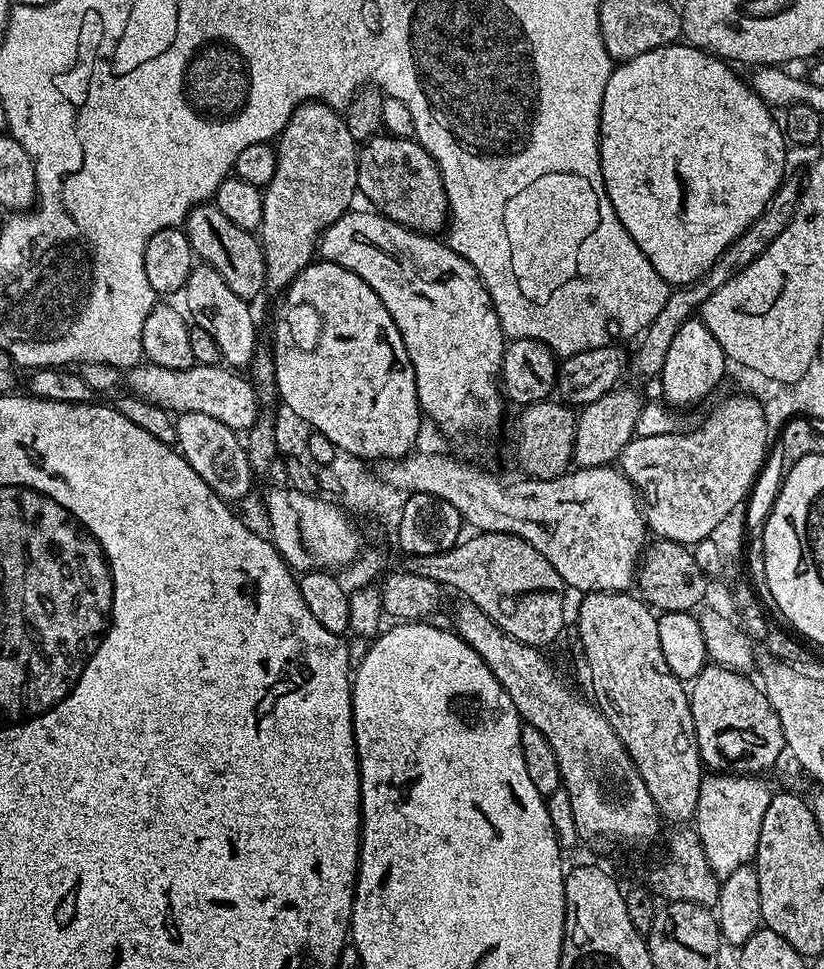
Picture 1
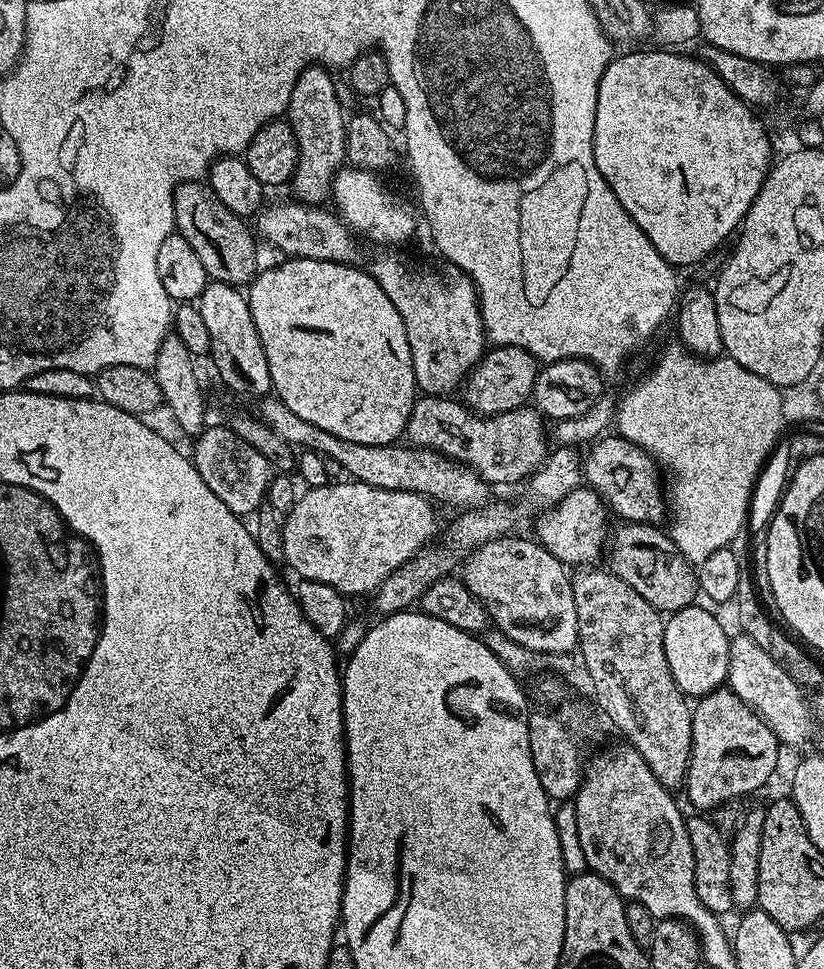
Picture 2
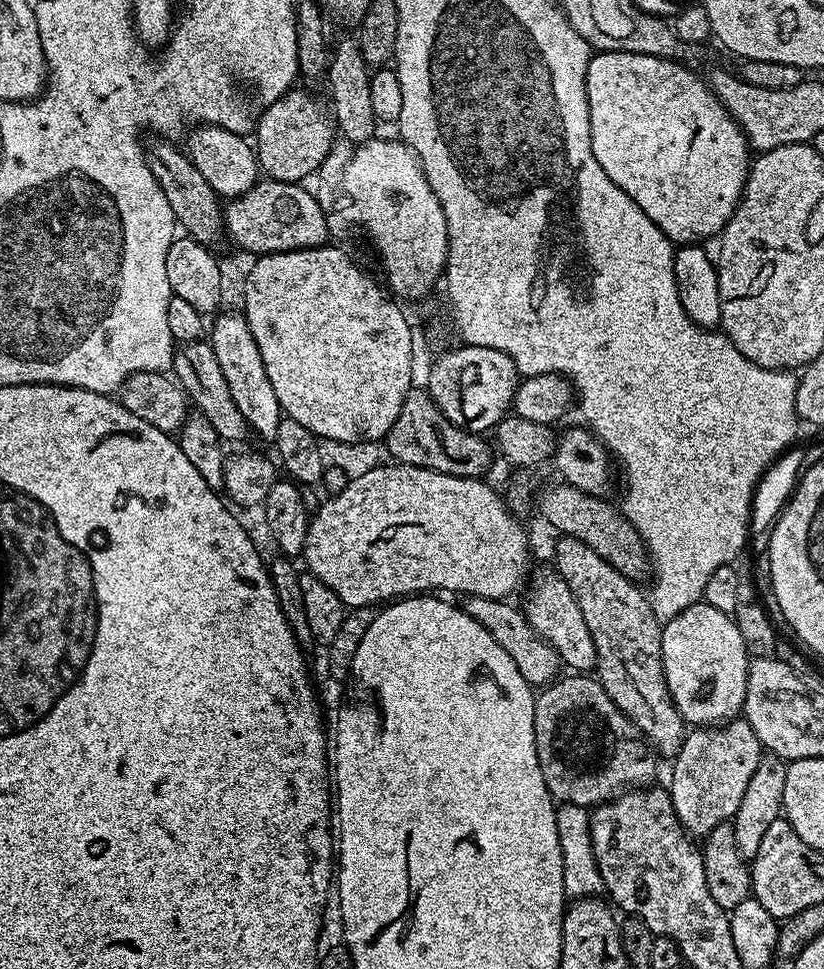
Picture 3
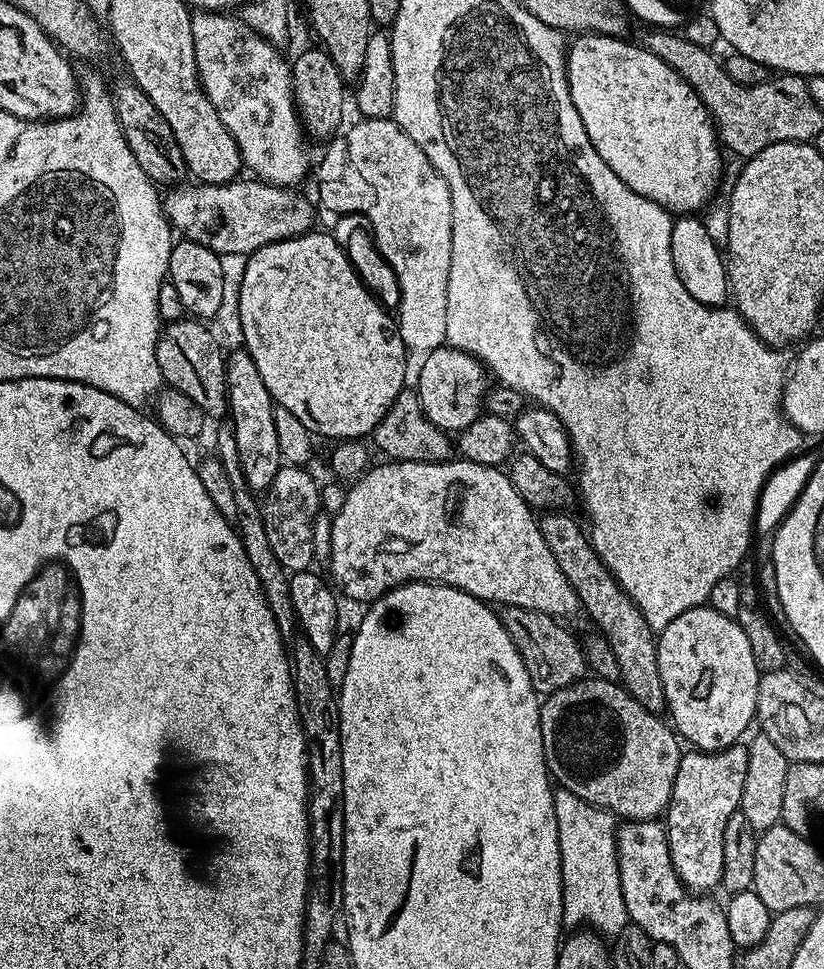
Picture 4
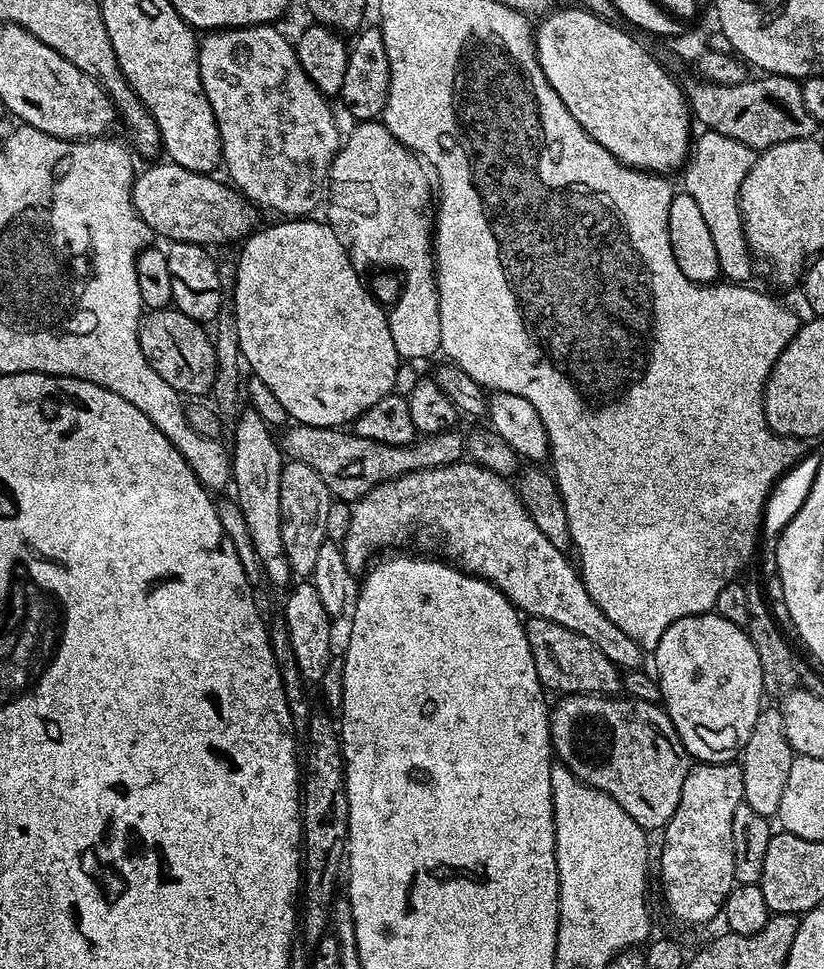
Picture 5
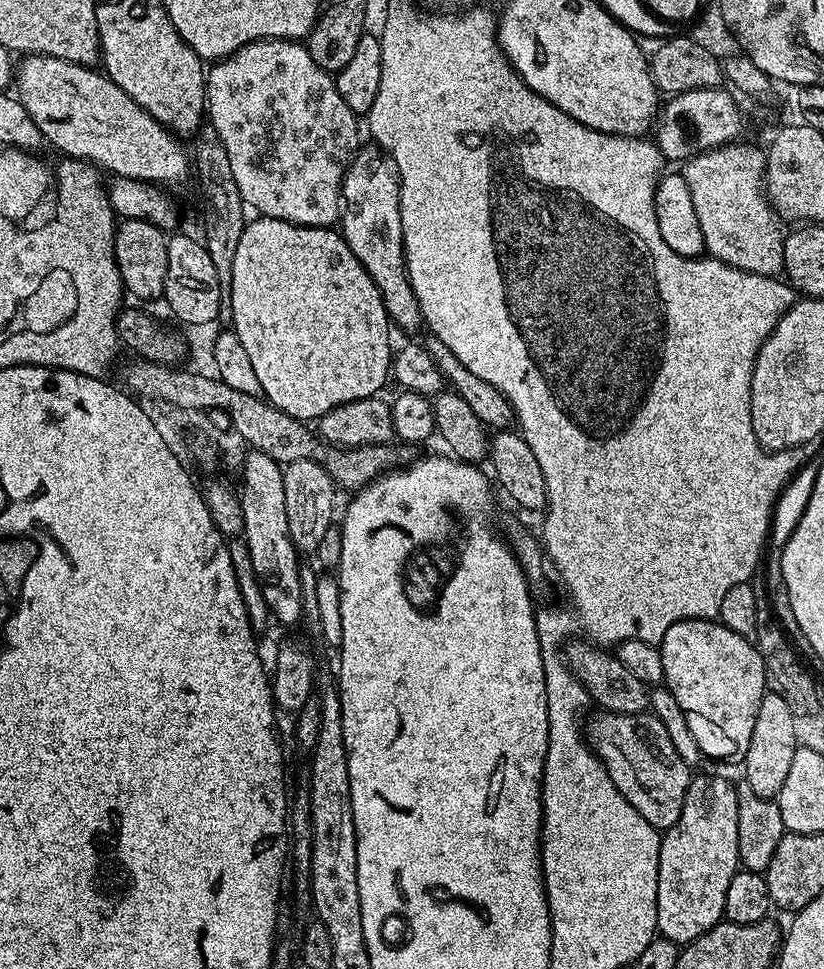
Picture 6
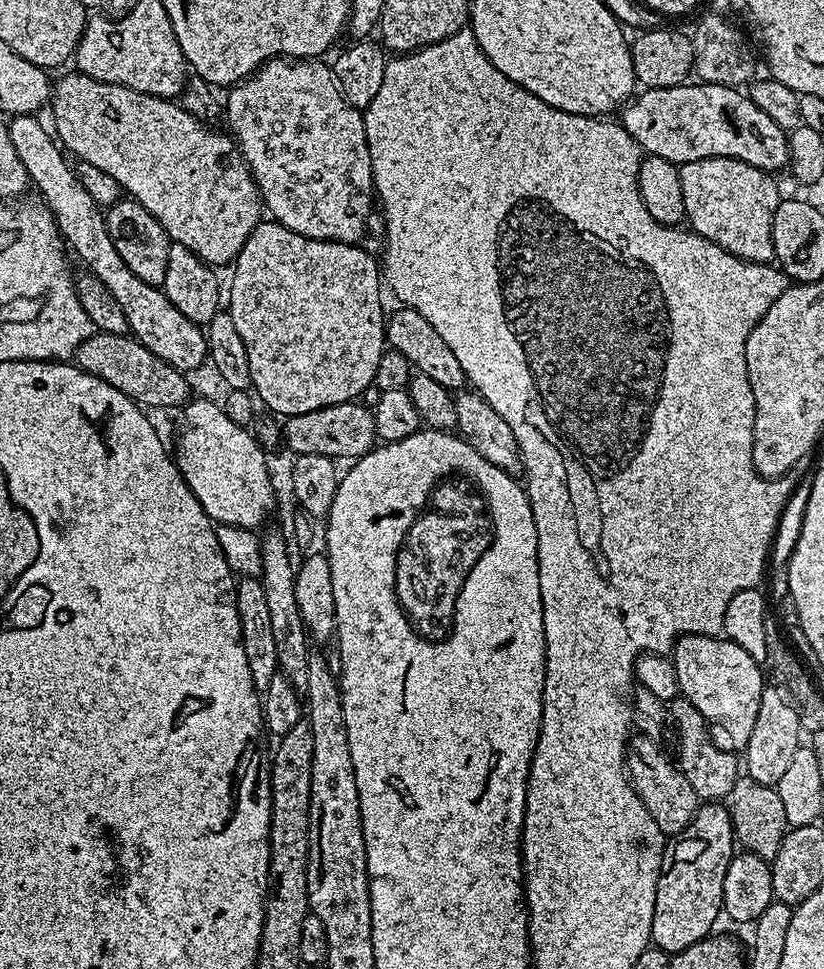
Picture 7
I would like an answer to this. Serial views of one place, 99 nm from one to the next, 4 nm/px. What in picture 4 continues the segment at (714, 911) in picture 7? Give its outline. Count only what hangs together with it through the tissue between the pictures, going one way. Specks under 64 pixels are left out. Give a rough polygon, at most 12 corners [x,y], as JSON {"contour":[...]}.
{"contour":[[747,747],[688,750],[666,809],[674,870],[720,888]]}

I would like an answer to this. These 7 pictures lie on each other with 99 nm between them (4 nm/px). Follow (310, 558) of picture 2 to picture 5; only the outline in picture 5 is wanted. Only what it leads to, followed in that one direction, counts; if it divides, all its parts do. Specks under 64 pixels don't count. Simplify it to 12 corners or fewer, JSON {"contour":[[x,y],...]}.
{"contour":[[481,464],[418,470],[351,505],[346,566],[433,532],[525,617],[645,649]]}

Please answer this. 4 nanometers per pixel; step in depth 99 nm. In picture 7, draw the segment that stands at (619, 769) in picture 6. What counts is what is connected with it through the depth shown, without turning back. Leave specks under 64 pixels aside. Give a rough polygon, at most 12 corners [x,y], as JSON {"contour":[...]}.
{"contour":[[637,735],[626,767],[665,837],[690,826],[694,786],[659,743]]}

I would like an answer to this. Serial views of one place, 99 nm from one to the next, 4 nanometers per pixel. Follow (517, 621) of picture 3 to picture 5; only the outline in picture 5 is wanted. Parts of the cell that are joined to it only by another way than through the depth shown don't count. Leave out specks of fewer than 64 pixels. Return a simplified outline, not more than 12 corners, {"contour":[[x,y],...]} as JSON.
{"contour":[[529,617],[539,682],[559,695],[619,695],[623,677],[594,642]]}

